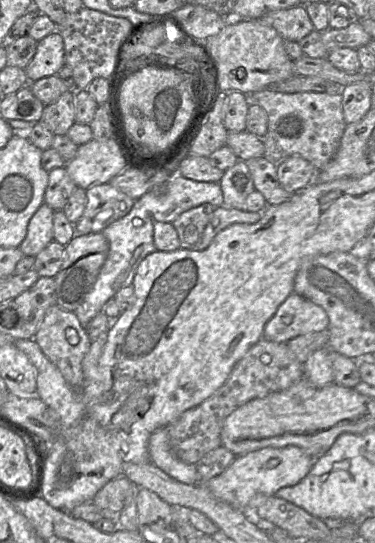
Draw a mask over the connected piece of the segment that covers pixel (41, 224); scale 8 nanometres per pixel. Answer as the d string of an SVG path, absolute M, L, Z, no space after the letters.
M43 203L31 217L27 227L27 234L19 249L24 256L35 257L42 251L53 237L53 217L55 211Z

